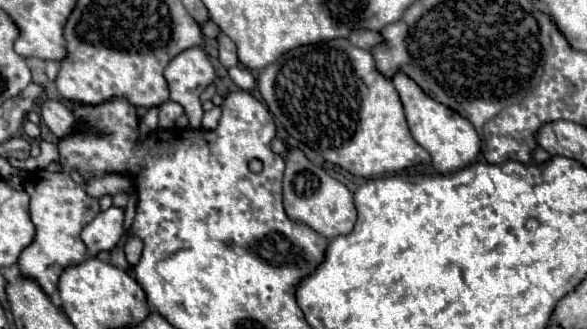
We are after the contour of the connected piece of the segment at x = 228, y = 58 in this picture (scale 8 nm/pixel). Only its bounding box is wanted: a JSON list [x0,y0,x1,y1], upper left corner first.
[219,32,239,68]

